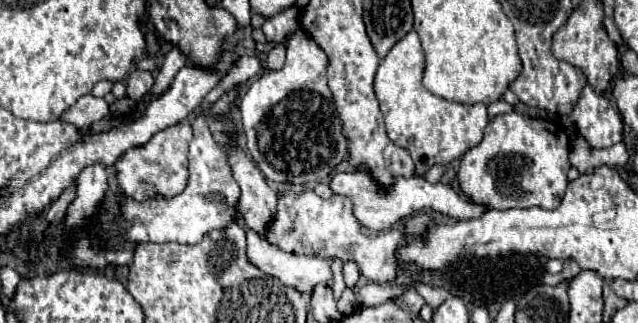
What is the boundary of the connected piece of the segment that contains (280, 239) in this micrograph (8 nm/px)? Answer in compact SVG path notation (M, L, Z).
M306 190L298 196L292 192L280 196L278 212L270 222L270 228L264 234L264 238L270 244L282 248L284 252L310 254L320 258L338 256L344 262L354 260L360 268L360 274L364 274L370 282L386 284L396 280L396 272L398 272L396 250L402 244L404 238L402 234L404 232L400 228L392 228L378 234L376 238L368 238L362 234L360 224L354 220L352 204L350 200L346 200L346 196L332 196L328 200L322 200L312 190Z

